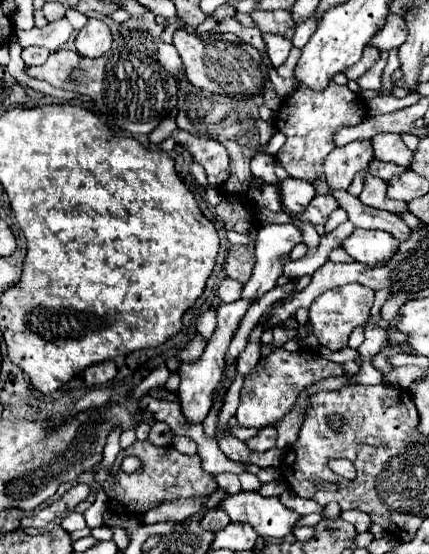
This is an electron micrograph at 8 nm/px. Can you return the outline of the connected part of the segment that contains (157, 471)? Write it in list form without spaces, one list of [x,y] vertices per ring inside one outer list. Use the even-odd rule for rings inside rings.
[[[136,441],[132,447],[124,449],[118,453],[116,463],[112,465],[110,473],[118,471],[120,481],[116,485],[110,483],[110,479],[102,485],[96,485],[96,489],[104,489],[110,497],[110,509],[116,513],[128,513],[128,515],[144,515],[146,511],[150,511],[152,507],[160,507],[160,503],[168,501],[168,499],[192,499],[192,495],[196,497],[208,497],[212,491],[218,489],[218,483],[214,479],[212,473],[206,473],[202,469],[200,457],[188,457],[178,453],[172,445],[166,447],[154,447],[148,441]],[[134,455],[142,461],[140,469],[136,469],[132,475],[126,475],[124,471],[120,471],[120,461],[122,457]]]

